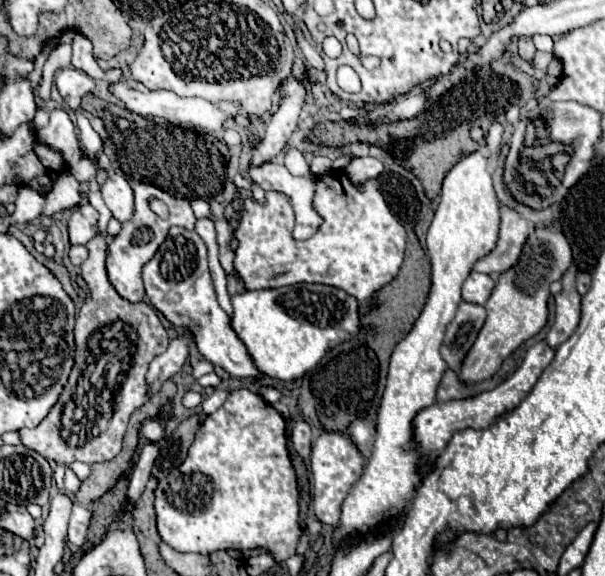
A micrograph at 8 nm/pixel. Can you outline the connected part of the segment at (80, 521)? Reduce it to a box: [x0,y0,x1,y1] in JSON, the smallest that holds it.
[68,504,90,548]

